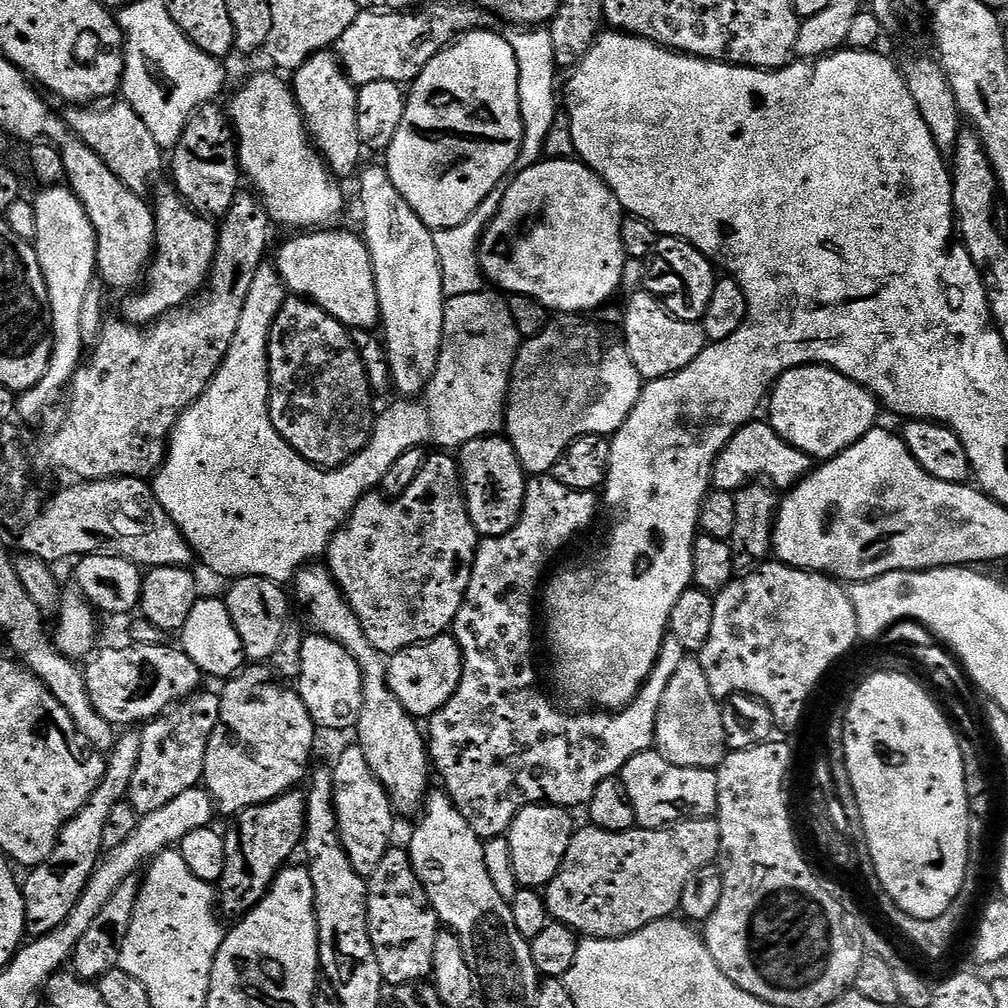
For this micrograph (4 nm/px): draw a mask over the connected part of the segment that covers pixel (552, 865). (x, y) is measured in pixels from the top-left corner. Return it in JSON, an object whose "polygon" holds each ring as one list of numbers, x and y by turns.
{"polygon":[[531,804,516,815,506,839,512,855,512,873,520,888,543,890,558,874,558,866,562,866,562,858,572,841,572,816,569,809,553,804]]}

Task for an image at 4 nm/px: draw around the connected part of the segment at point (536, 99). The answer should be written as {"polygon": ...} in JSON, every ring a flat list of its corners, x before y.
{"polygon":[[520,26,515,31,516,33,511,33,508,36,508,41,518,62,518,102,520,103,524,134,522,136,522,150,516,159,516,168,522,169,539,164,541,160,545,159,544,147,547,146,548,139,551,138,552,131,556,128,556,75,558,75,558,69,554,58,554,38,547,27]]}

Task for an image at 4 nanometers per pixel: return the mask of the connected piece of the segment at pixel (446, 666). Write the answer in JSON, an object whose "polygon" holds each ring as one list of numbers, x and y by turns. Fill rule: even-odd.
{"polygon":[[445,634,395,653,388,660,388,685,408,713,417,718,431,718,456,693,463,670,464,658,455,635]]}

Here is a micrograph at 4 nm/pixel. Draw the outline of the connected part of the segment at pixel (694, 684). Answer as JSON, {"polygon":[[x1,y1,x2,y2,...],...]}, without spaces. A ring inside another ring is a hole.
{"polygon":[[686,658,678,666,659,707,655,724,656,750,674,766,690,769,719,769,728,753,722,722,721,703,710,690,706,672,699,659]]}

